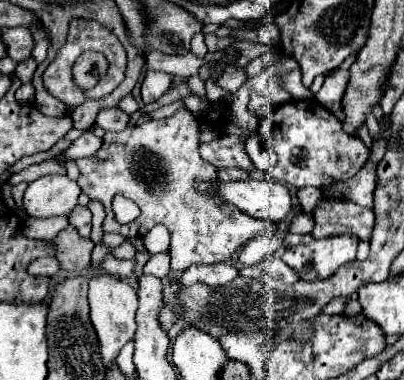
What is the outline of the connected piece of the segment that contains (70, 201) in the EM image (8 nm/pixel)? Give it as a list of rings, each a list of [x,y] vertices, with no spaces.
[[[45,175],[29,183],[23,205],[31,217],[69,215],[75,209],[79,195],[79,185],[67,175]]]

